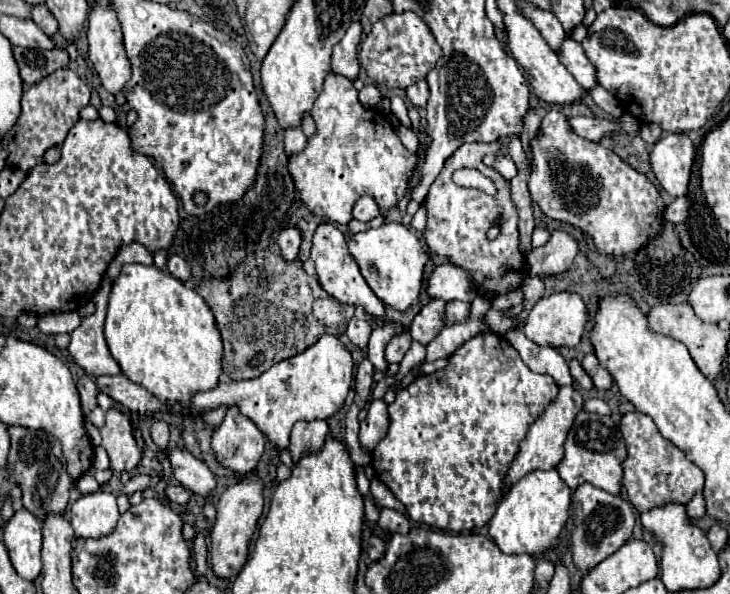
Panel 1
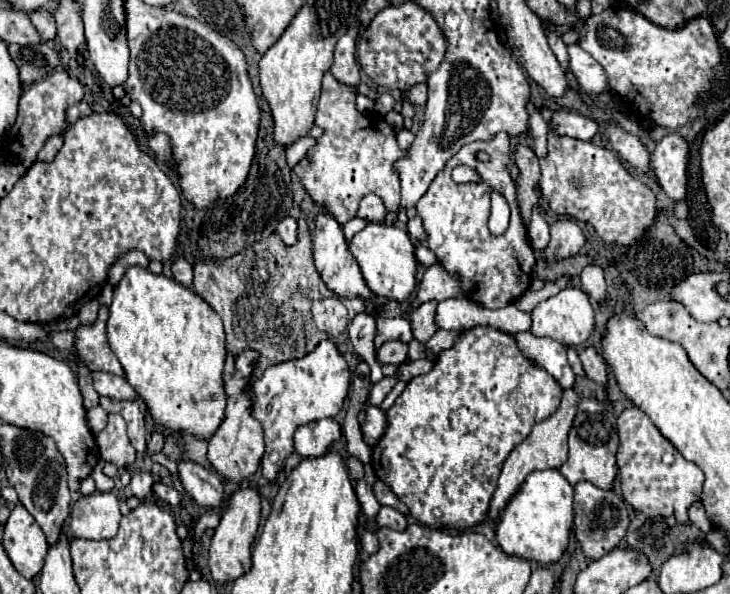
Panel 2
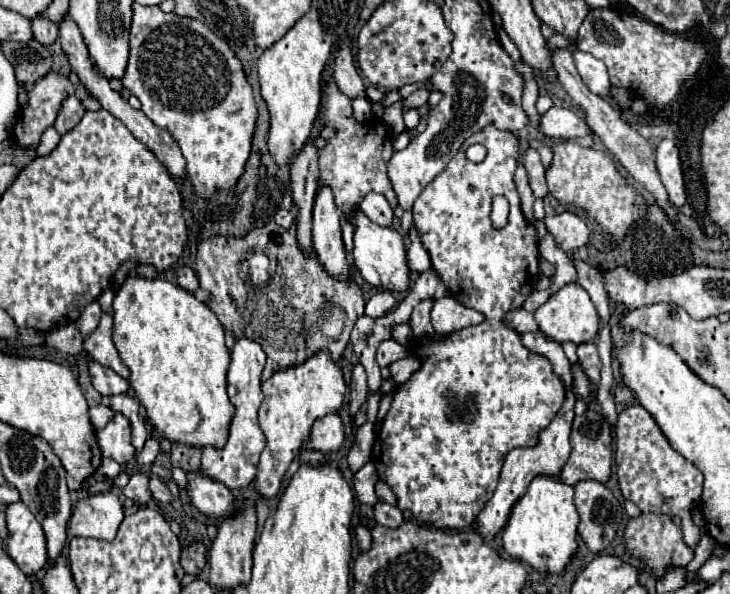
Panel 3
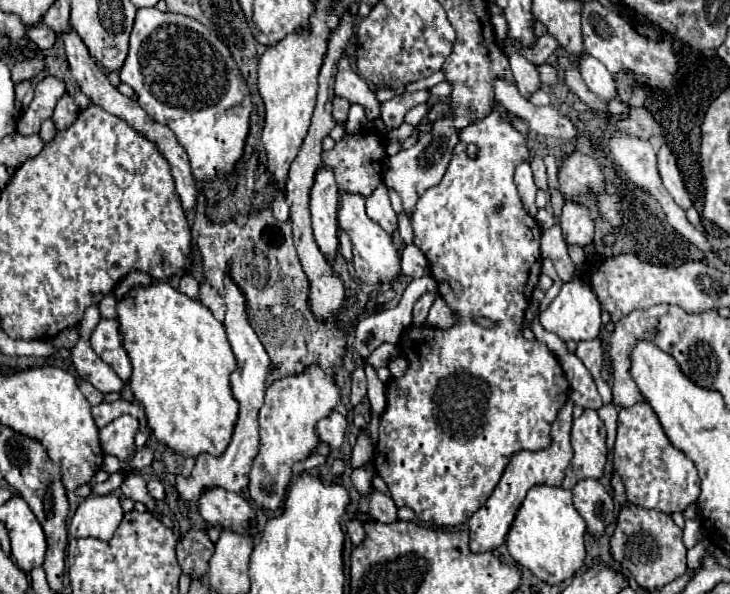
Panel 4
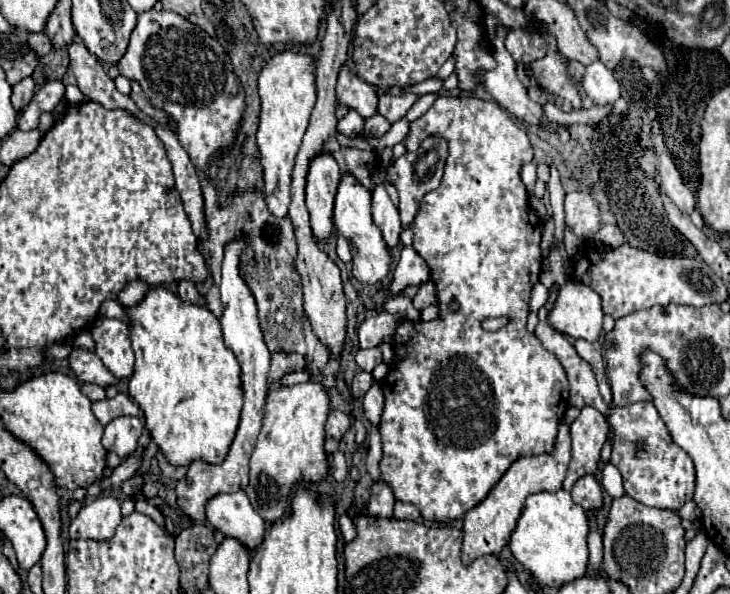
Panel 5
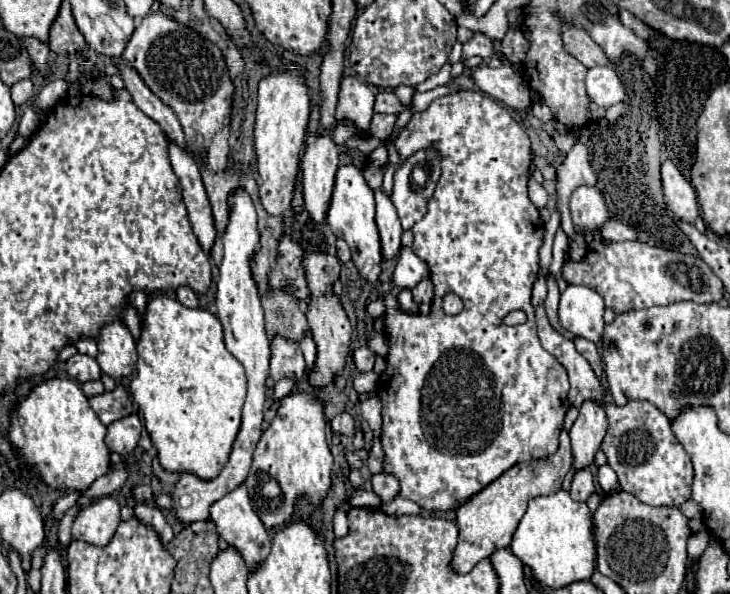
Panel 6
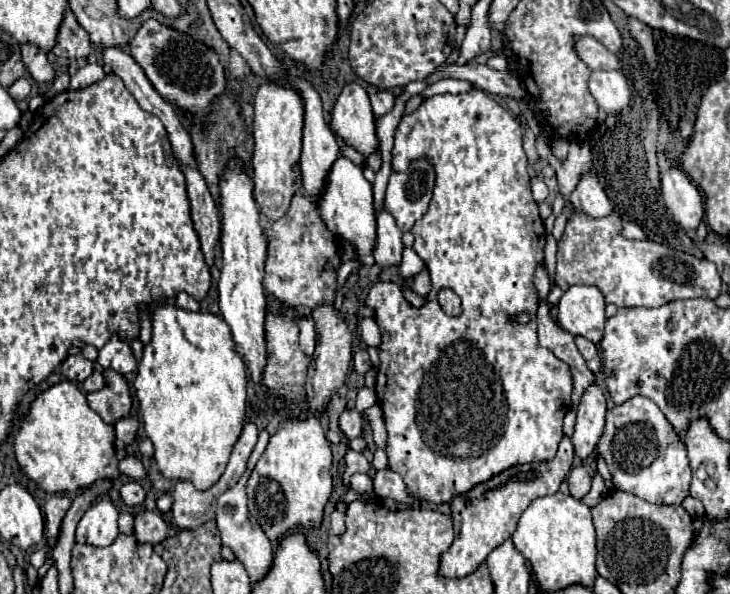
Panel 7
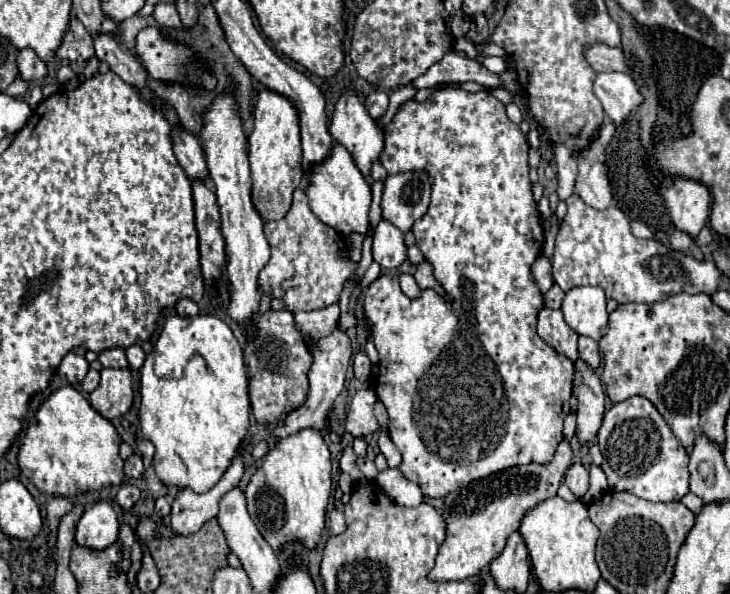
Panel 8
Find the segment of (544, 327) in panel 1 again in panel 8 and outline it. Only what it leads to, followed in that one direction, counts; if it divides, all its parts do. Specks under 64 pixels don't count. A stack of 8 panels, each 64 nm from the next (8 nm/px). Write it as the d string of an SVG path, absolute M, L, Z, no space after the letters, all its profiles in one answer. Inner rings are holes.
M578 286L566 292L562 302L566 324L588 338L600 340L608 332L606 296L600 286Z

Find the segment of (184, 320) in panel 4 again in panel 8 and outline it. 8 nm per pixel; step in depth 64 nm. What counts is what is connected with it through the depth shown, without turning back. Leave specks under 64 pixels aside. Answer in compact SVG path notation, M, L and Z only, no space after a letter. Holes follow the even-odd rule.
M178 314L168 316L152 352L146 356L144 366L140 368L140 396L142 406L138 414L142 436L156 446L152 466L158 480L164 486L192 488L198 494L208 492L238 456L250 428L248 376L242 346L232 334L230 326L212 314L194 318L182 318Z

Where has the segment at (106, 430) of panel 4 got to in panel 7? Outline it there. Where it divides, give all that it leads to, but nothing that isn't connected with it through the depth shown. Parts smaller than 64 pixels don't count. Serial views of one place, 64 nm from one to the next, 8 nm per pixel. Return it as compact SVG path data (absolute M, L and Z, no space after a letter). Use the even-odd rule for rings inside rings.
M120 418L114 424L114 430L116 430L116 448L126 448L134 440L136 428L138 428L138 422L134 418Z

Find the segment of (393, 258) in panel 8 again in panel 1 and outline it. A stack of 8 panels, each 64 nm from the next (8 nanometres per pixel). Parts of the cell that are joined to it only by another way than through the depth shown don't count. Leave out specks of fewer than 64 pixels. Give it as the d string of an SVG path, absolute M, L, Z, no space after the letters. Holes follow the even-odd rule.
M362 196L358 202L356 202L356 208L354 208L354 218L356 220L362 220L362 222L370 222L374 218L380 216L380 206L376 204L376 200L372 196Z

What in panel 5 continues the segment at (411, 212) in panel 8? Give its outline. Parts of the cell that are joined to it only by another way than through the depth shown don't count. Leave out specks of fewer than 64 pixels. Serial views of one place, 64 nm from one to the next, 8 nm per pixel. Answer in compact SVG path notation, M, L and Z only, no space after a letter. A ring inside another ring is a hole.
M430 136L428 140L424 140L420 144L420 148L416 152L408 152L404 156L400 156L388 170L386 170L386 178L396 186L398 196L400 196L400 220L404 228L410 228L414 222L414 216L418 214L420 208L420 200L424 194L436 190L440 186L440 178L442 178L442 170L444 170L444 160L448 156L446 144L444 140L440 140L440 136Z

